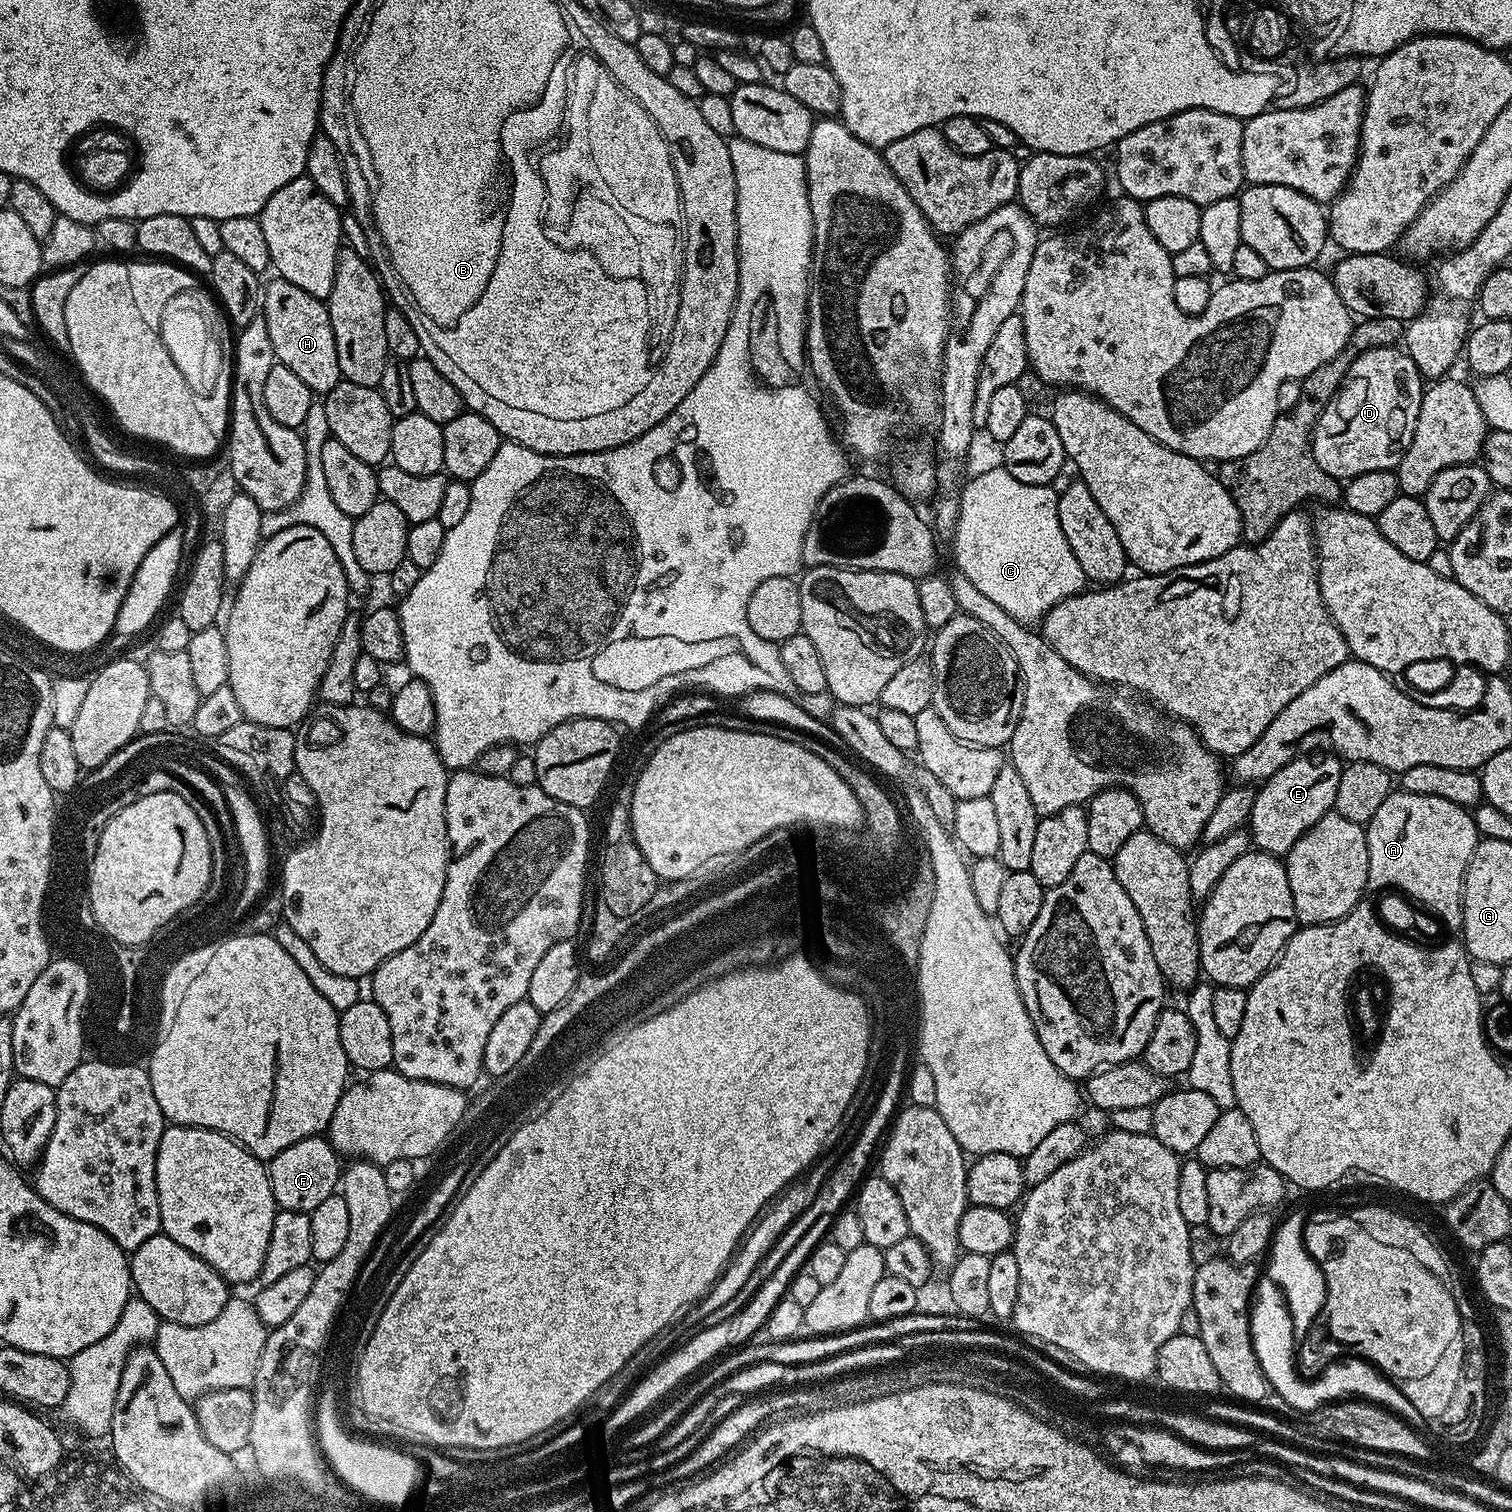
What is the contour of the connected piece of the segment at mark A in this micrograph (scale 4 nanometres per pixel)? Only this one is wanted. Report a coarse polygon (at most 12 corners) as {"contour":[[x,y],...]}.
{"contour":[[1393,790],[1366,826],[1368,888],[1463,929],[1469,809]]}

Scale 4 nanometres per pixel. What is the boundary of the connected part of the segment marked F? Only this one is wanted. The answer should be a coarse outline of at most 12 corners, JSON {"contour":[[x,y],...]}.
{"contour":[[323,1135],[266,1167],[277,1209],[312,1213],[342,1180]]}

